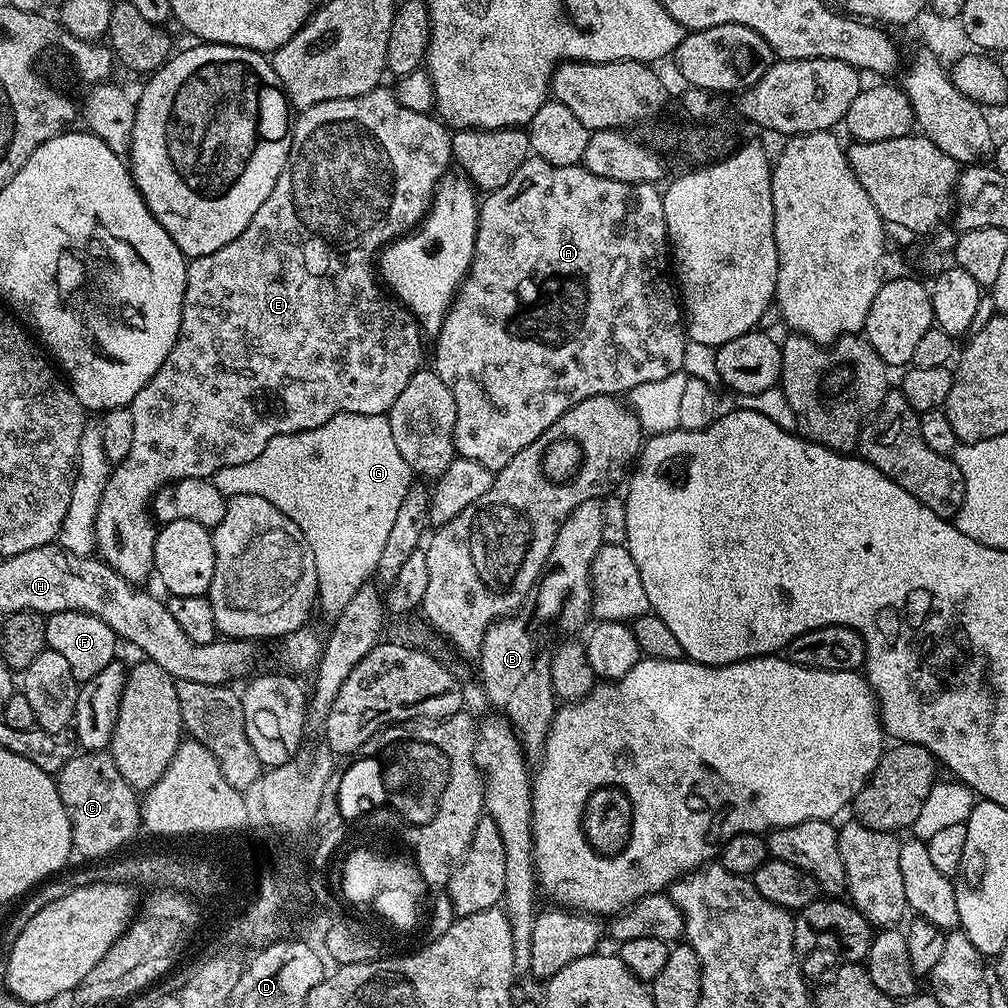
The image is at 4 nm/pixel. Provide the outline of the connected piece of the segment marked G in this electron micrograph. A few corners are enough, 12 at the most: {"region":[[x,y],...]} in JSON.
{"region":[[340,412],[219,468],[302,530],[319,611],[373,577],[414,473]]}

